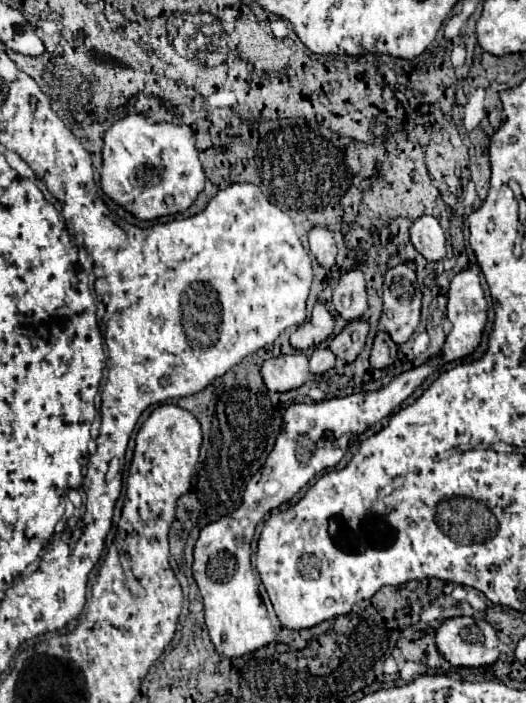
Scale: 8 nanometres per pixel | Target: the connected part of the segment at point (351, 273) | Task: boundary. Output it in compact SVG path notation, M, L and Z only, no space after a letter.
M353 268L341 274L337 288L333 290L335 310L349 322L363 316L367 310L367 286L363 272Z

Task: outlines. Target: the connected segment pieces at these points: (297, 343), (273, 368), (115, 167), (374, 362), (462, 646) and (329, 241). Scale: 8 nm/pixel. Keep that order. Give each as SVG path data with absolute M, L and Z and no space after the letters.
M317 302L313 308L313 314L311 314L311 320L303 322L291 334L291 346L297 350L319 346L333 334L333 326L335 326L333 316L329 314L329 310L325 308L323 302Z
M305 354L277 356L263 362L263 382L273 392L287 392L309 380L309 360Z
M129 114L105 132L101 188L135 218L155 220L185 212L197 200L203 186L205 172L189 126L151 122L145 114Z
M379 332L373 342L371 350L371 366L373 368L385 368L395 362L397 356L397 344L391 340L387 332Z
M449 618L437 630L437 648L453 666L479 668L497 660L497 634L493 626L477 618Z
M313 226L309 230L309 248L317 256L319 264L325 268L335 266L335 256L337 256L337 246L333 240L333 234L327 226Z

